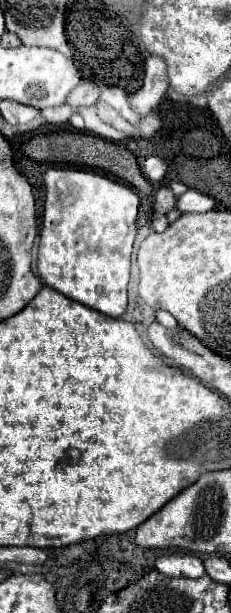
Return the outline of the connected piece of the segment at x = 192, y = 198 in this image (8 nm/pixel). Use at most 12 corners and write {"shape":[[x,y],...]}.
{"shape":[[193,189],[177,197],[179,213],[205,213],[215,199]]}

